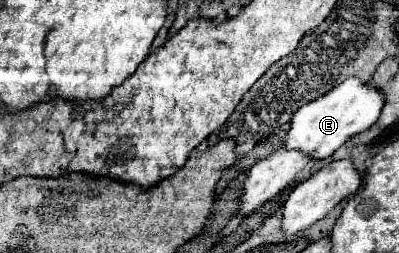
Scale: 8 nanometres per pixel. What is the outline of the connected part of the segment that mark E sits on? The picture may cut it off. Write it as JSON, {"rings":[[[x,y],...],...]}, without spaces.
{"rings":[[[356,76],[346,78],[342,84],[318,96],[310,104],[304,104],[298,112],[294,112],[290,120],[290,130],[286,136],[286,148],[296,148],[308,152],[312,158],[324,160],[330,158],[348,138],[368,130],[382,112],[382,92],[374,88],[370,82],[362,82]]]}

